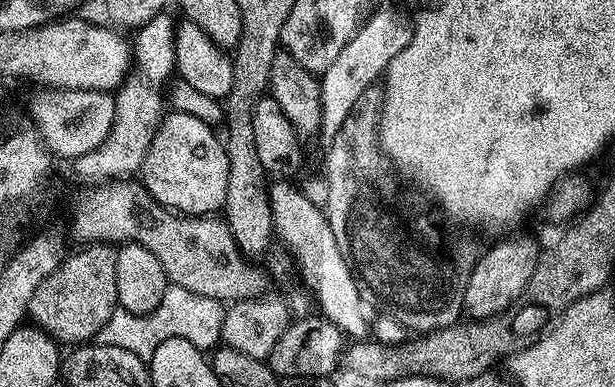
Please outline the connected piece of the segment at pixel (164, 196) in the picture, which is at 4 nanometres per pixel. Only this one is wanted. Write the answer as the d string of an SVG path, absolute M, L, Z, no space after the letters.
M172 110L164 114L163 122L159 124L155 136L147 146L147 155L143 159L141 168L141 182L147 188L147 194L155 202L169 211L192 217L207 217L224 210L226 185L229 180L229 161L224 140L220 136L215 136L215 131L216 128L212 124L201 121L197 117L189 117L189 113Z

